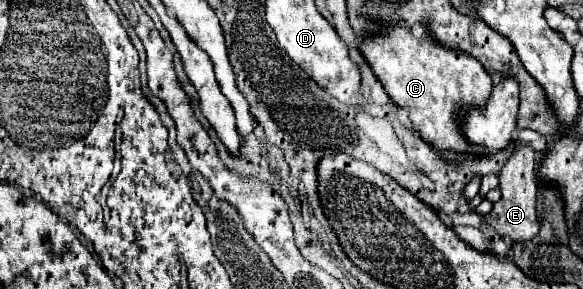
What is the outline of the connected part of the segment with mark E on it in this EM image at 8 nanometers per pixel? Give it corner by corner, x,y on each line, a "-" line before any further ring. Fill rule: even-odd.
518,143
514,153
506,159
500,169
500,189
502,199
494,203
494,209
484,215
484,223
488,223
498,235
508,237
512,243
520,239
530,239
538,233
536,221
536,151
530,145

